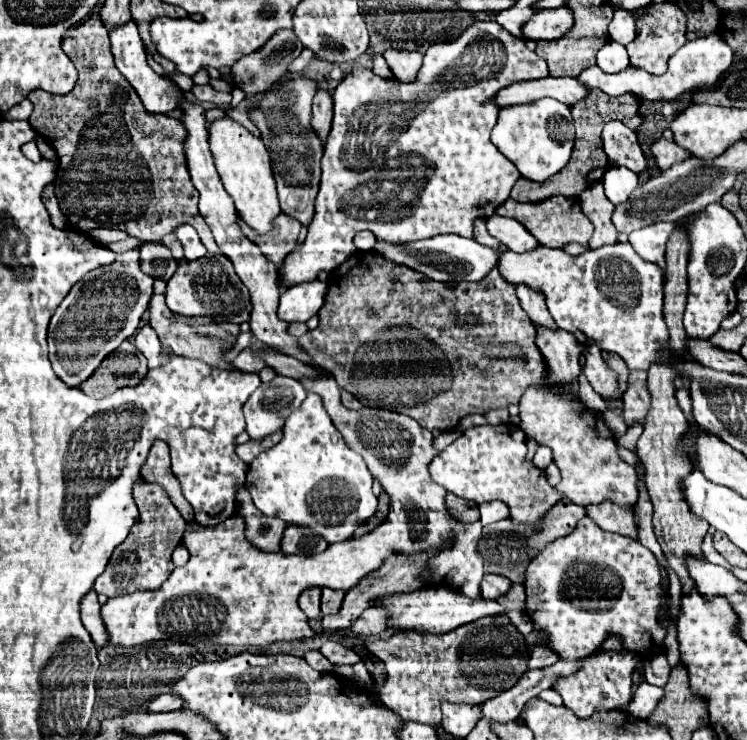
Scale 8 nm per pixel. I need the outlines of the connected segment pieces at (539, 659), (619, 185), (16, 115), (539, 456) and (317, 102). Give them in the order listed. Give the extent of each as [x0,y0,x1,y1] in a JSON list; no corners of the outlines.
[[528,647,558,669],[602,167,638,205],[4,101,32,121],[534,447,552,469],[312,89,332,141]]

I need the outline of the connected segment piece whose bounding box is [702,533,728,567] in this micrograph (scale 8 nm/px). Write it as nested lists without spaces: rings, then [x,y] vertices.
[[[706,533],[704,541],[702,541],[702,555],[706,557],[706,561],[710,561],[710,563],[714,563],[714,565],[728,567],[728,563],[724,563],[724,557],[720,557],[718,551],[714,549],[714,545],[712,545],[712,535],[710,535],[710,533]]]

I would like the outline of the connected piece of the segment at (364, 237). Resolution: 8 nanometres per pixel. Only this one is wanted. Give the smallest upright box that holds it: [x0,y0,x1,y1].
[353,230,376,251]

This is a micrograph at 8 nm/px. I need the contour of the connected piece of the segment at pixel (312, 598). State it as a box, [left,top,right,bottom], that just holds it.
[298,587,322,619]

